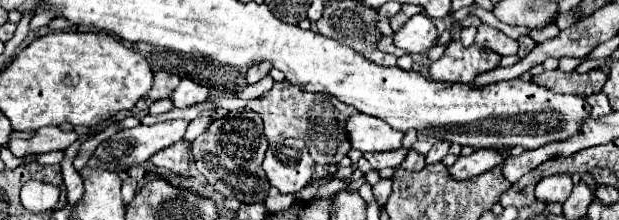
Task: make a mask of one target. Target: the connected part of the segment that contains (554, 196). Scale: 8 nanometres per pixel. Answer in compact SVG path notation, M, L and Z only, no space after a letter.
M553 174L553 176L543 178L537 184L535 196L537 196L537 200L541 200L545 204L551 204L551 202L563 204L569 198L571 190L573 190L573 182L571 182L569 174Z

